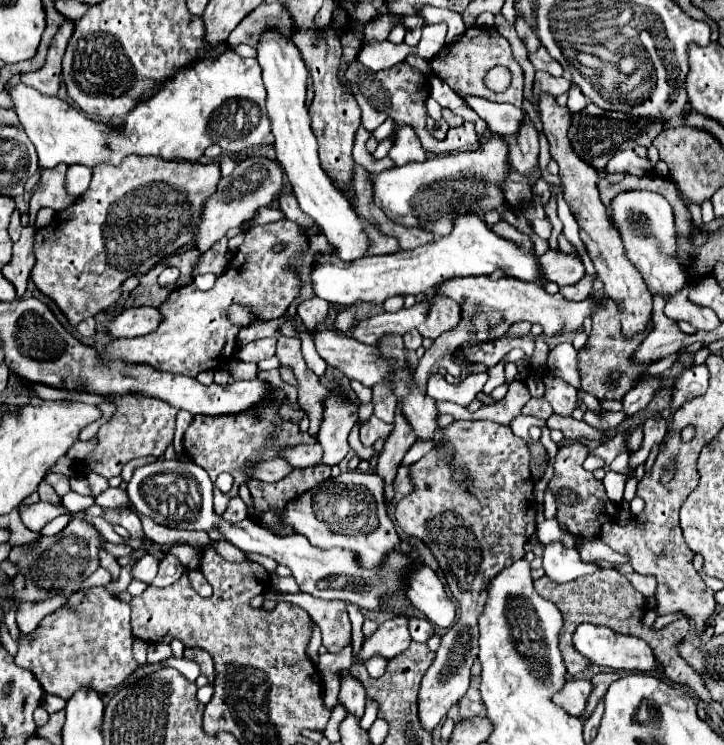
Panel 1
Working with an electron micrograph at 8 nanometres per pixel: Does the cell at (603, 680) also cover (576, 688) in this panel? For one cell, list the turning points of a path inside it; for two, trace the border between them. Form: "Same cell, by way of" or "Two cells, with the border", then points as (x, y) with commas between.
Two cells, with the border (581, 718), (586, 713), (587, 701), (589, 700), (592, 691), (591, 680)

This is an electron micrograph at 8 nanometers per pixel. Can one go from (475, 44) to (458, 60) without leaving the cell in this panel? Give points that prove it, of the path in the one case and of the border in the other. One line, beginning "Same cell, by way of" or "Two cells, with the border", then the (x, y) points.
Same cell, by way of (464, 49)

